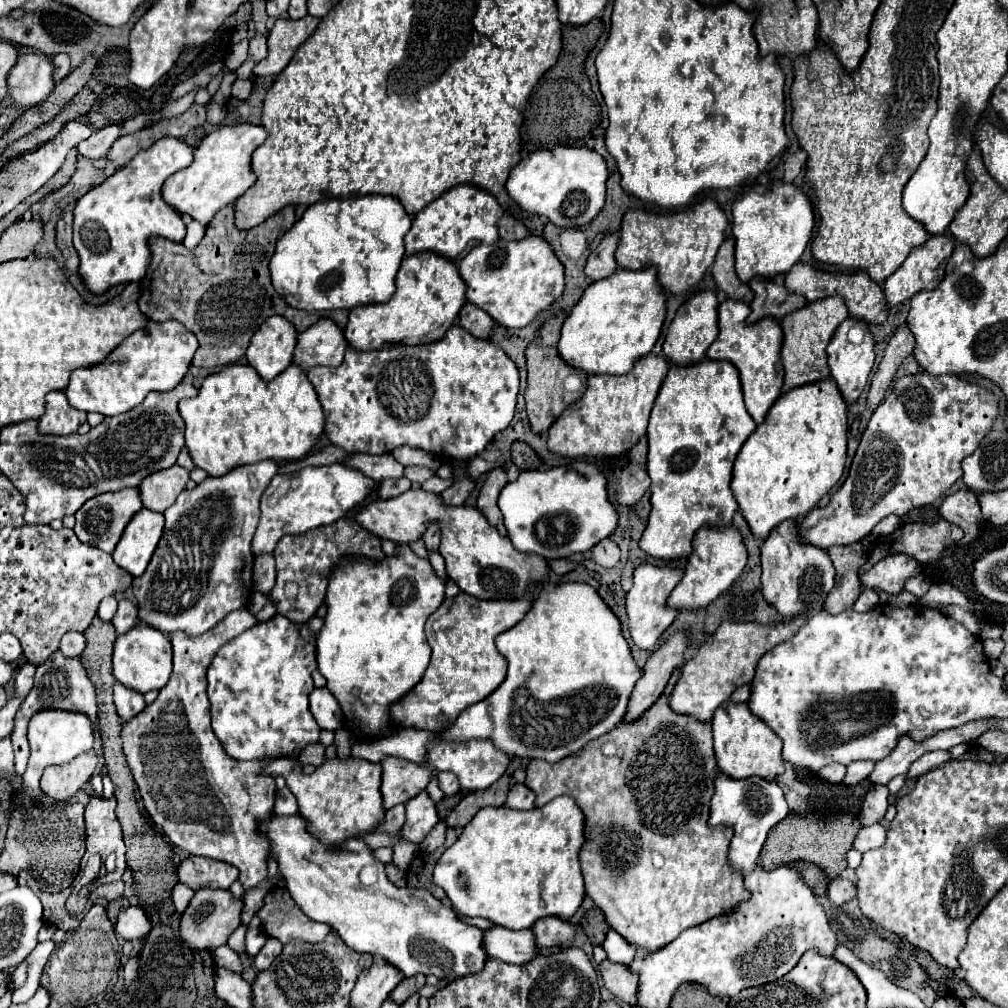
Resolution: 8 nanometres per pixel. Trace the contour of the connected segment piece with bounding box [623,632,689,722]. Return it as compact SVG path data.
M677 632L659 650L651 654L651 658L645 664L643 676L639 678L631 694L627 718L623 722L635 722L637 718L643 716L643 712L651 708L651 704L663 694L675 666L683 664L683 654L687 648L689 648L687 634Z

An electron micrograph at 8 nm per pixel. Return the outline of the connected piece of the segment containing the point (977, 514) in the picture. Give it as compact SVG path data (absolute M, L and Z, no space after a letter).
M965 488L955 494L949 494L943 500L939 512L947 522L959 526L965 532L961 546L971 544L979 536L979 524L981 524L983 516L981 516L981 508L977 502L977 494L973 490Z

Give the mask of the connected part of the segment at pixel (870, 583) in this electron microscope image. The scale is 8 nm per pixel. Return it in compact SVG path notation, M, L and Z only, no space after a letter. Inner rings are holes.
M891 554L877 562L869 572L861 576L863 588L881 588L889 594L897 594L903 590L907 578L921 574L921 564L915 558L907 558L907 554Z

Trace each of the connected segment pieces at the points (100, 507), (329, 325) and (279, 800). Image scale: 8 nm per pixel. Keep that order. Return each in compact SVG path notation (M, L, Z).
M127 488L127 490L119 490L119 492L107 492L107 494L99 494L95 498L91 498L89 502L85 502L79 508L79 514L75 514L77 524L75 524L75 534L81 542L91 544L95 548L101 548L103 552L113 552L123 528L129 524L129 520L143 508L141 498L139 498L139 490L137 488Z
M323 318L307 332L297 336L293 364L309 370L311 366L341 366L347 340L335 322Z
M287 786L281 788L281 790L277 790L277 798L275 798L273 812L277 816L293 816L293 814L297 814L295 796L291 794L291 790L287 790Z

